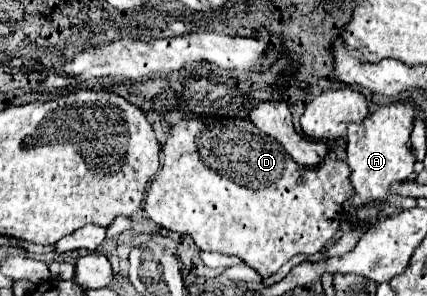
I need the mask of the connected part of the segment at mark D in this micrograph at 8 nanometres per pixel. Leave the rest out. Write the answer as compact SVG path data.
M248 114L224 120L182 118L170 128L170 136L164 144L164 164L150 180L144 212L158 226L188 234L200 250L238 256L262 278L268 278L292 256L320 252L338 232L340 222L348 216L344 202L354 196L348 176L348 162L338 158L332 150L316 168L298 166L274 138L262 134L250 122Z

